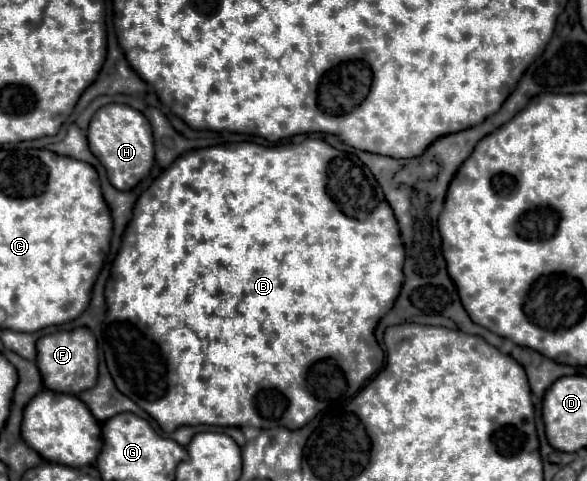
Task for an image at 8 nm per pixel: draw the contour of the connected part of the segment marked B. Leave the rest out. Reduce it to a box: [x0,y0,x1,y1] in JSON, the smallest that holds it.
[102,137,404,433]

